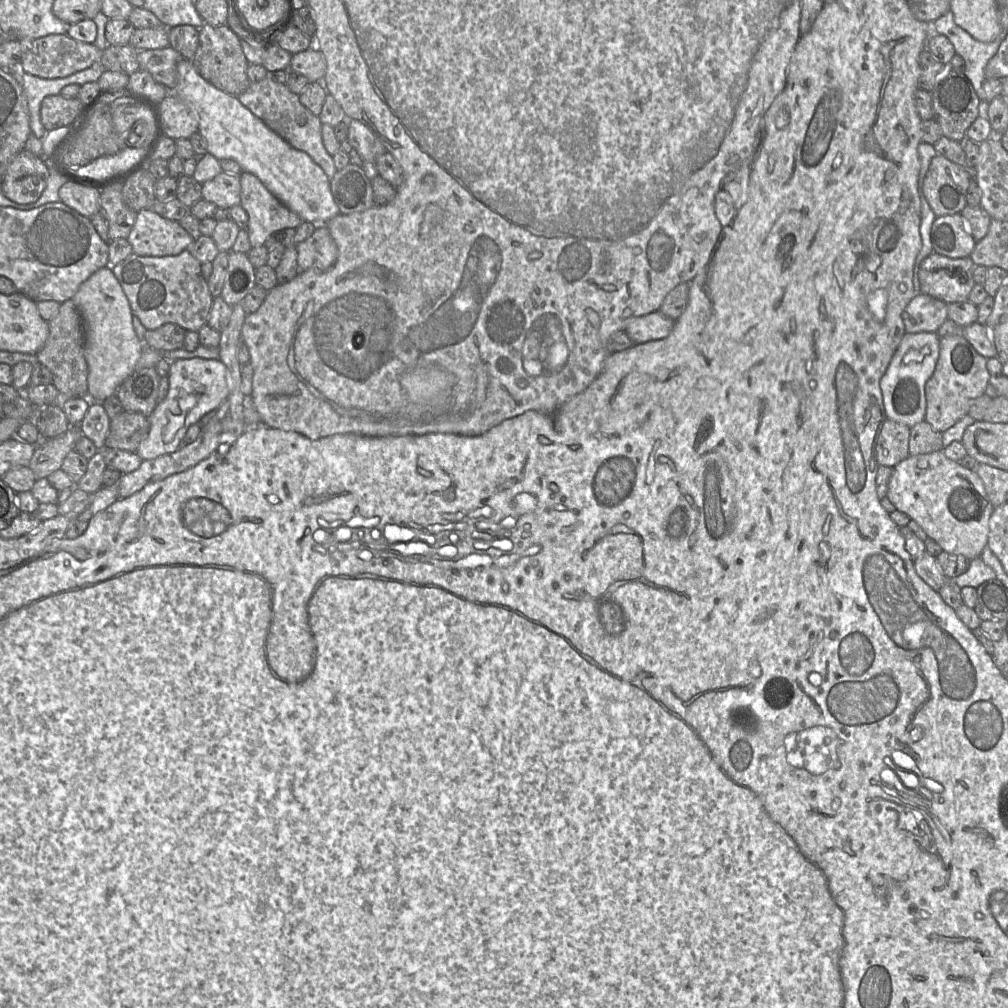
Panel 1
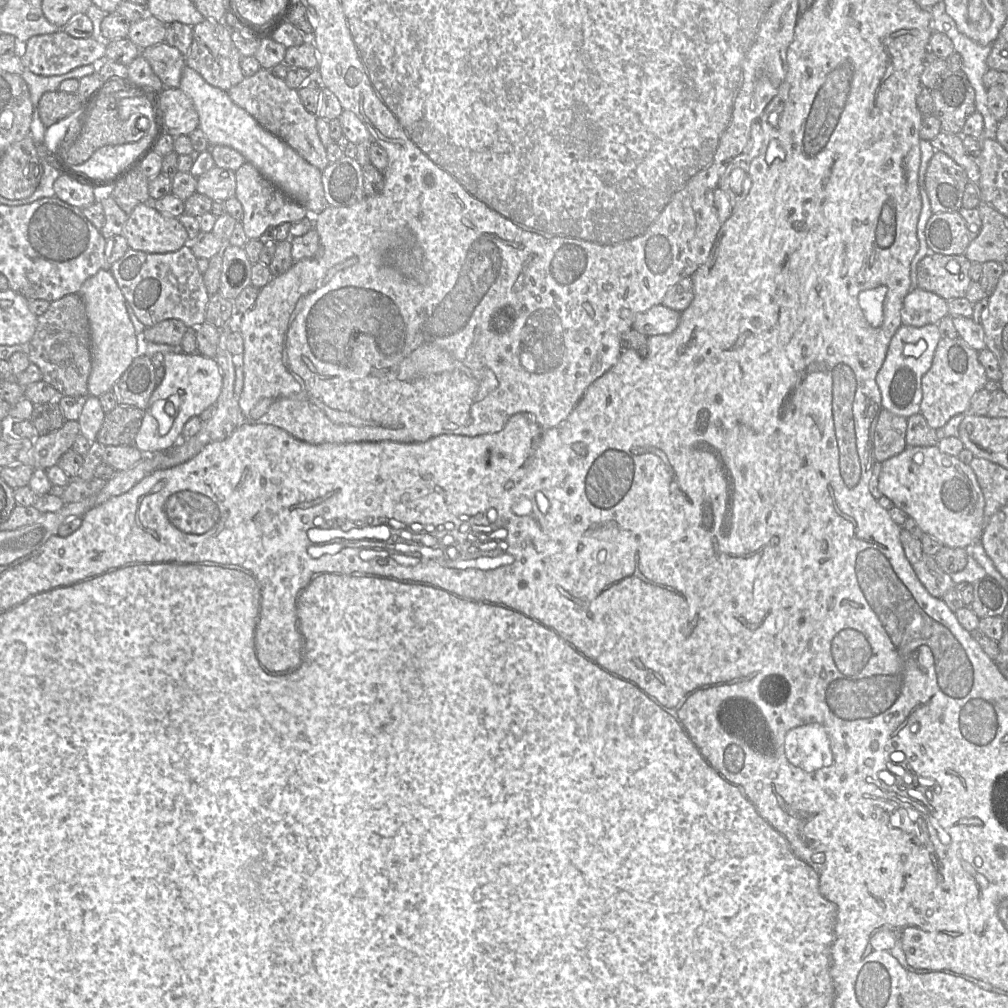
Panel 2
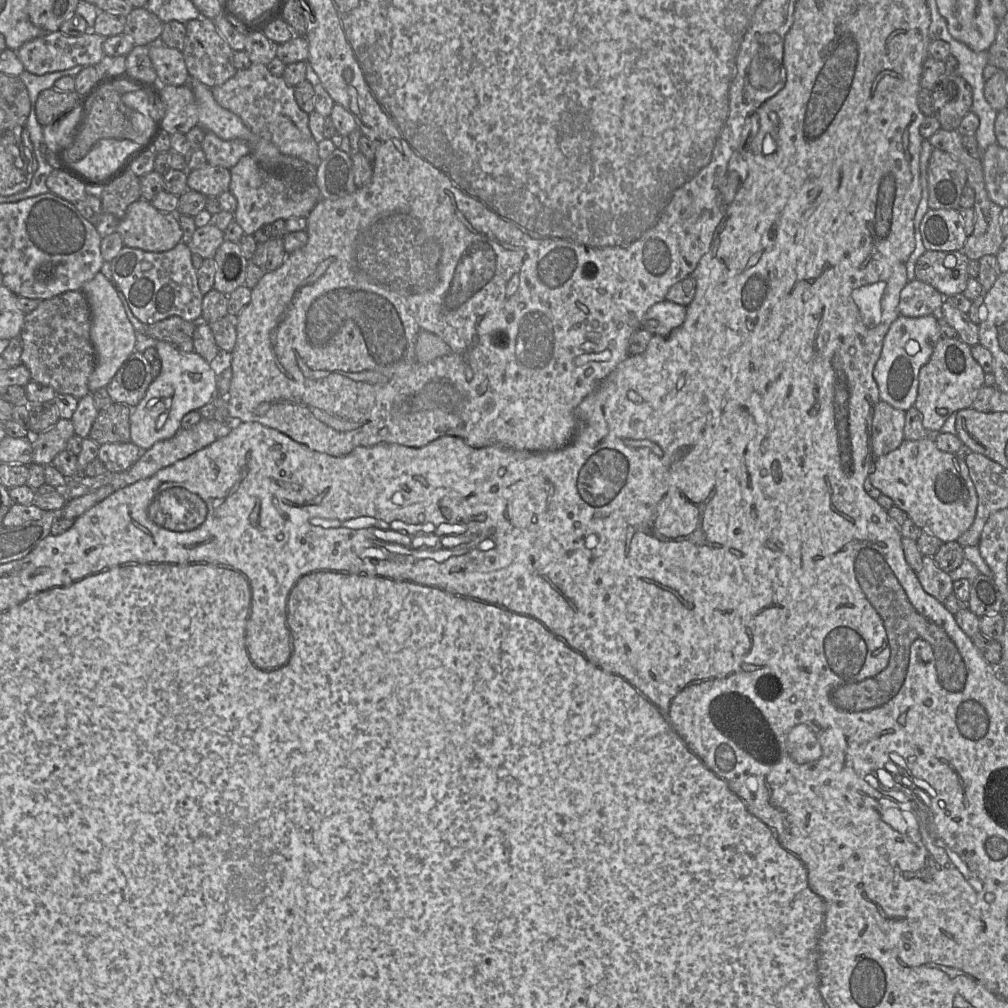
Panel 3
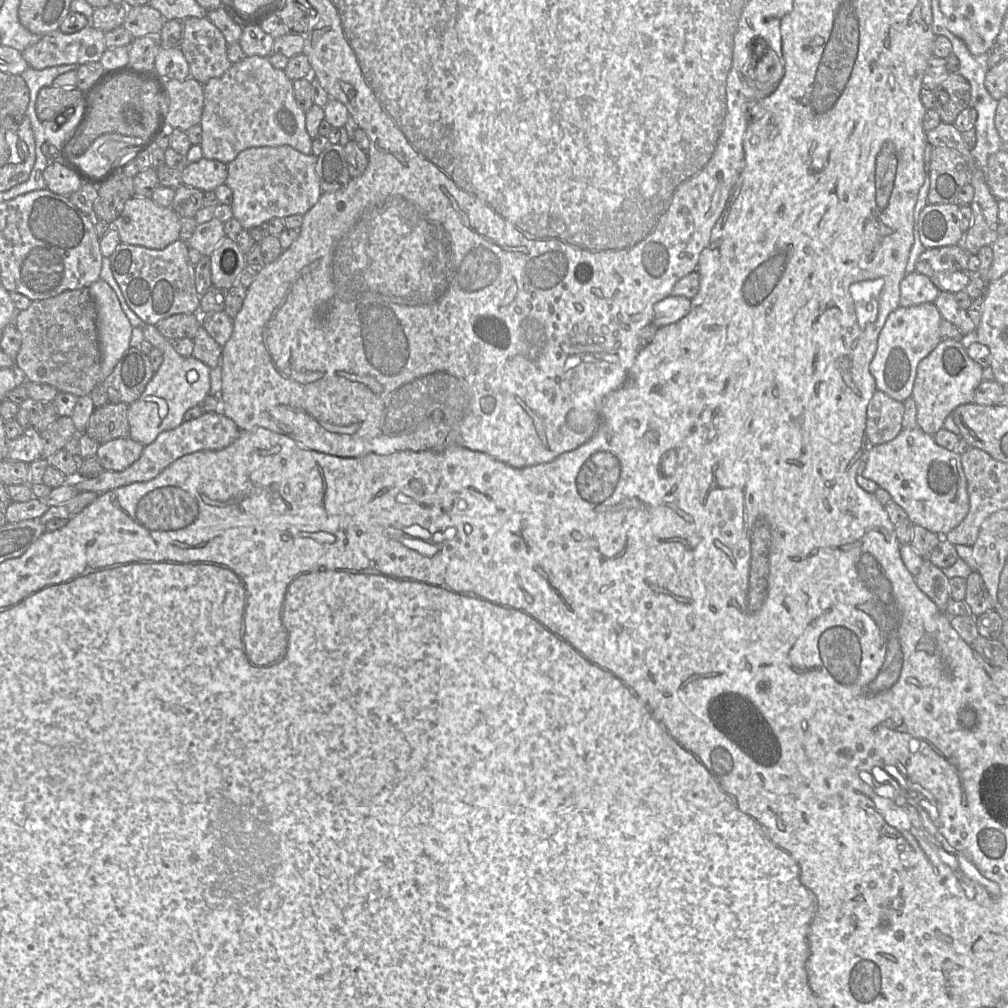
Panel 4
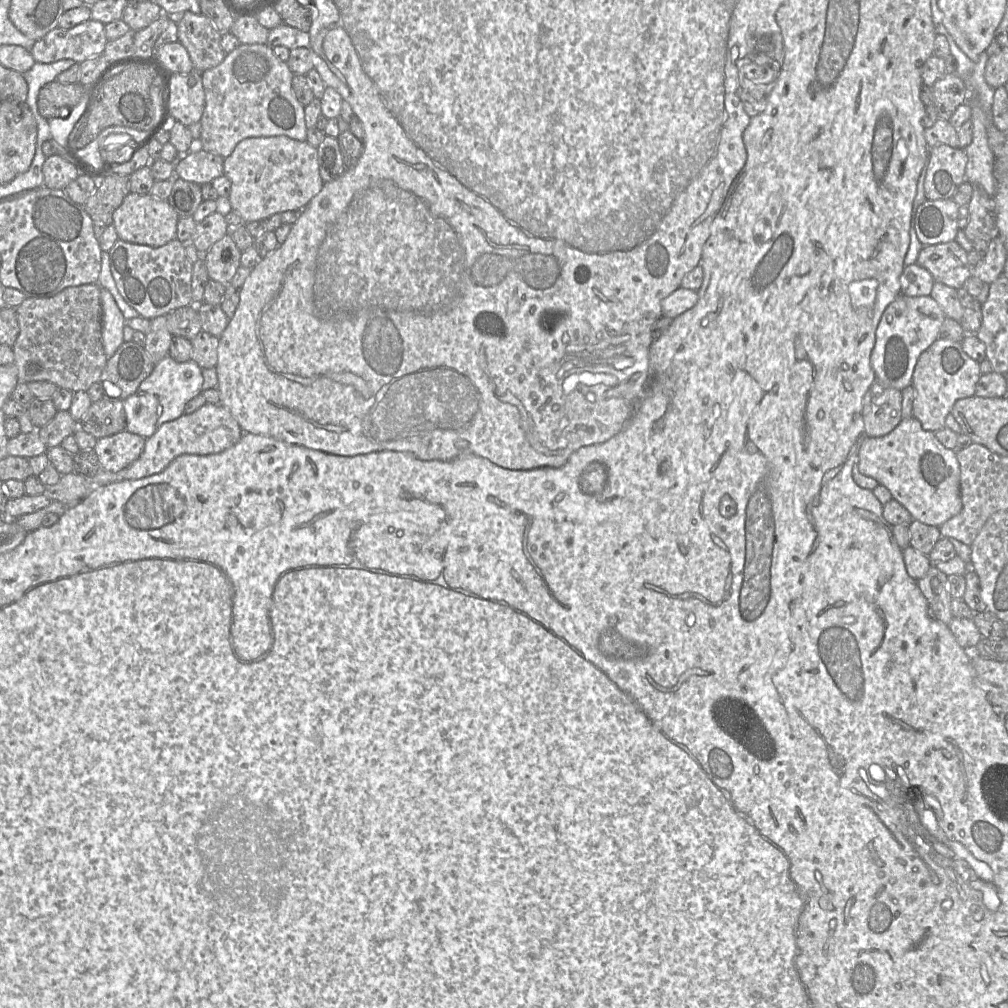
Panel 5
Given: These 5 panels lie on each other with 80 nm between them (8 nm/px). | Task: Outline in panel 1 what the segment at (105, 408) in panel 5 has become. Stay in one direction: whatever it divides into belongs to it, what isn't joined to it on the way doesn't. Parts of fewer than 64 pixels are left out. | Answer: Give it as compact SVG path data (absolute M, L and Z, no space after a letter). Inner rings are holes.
M123 410L110 418L104 448L136 452L140 443L148 436L149 431L149 417L140 412Z

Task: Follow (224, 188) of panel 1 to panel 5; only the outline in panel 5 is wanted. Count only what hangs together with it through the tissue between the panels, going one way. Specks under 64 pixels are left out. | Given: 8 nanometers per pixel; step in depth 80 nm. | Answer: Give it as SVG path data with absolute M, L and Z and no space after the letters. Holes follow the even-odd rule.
M205 150L189 152L175 167L175 176L199 185L224 175L224 158Z

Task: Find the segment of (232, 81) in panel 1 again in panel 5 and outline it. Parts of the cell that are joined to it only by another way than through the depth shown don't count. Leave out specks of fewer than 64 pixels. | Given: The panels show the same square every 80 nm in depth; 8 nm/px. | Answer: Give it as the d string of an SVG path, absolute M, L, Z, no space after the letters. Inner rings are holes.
M185 11L177 17L178 41L187 50L194 70L200 73L219 65L224 60L226 53L220 45L221 35L211 20L203 14L196 15L191 11Z

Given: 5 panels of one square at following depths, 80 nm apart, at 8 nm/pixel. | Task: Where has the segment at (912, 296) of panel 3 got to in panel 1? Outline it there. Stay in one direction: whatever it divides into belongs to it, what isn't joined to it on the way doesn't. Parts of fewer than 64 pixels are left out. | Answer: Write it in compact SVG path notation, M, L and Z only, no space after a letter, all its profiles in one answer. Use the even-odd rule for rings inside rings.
M918 292L903 311L906 333L937 332L948 319L948 304Z

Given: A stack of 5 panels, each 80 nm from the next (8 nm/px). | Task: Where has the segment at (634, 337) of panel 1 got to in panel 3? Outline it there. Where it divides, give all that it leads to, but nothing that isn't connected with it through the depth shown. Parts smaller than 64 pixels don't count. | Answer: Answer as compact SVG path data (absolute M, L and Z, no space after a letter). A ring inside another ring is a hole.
M663 300L652 305L645 313L641 328L652 335L667 335L685 321L687 308L683 305Z

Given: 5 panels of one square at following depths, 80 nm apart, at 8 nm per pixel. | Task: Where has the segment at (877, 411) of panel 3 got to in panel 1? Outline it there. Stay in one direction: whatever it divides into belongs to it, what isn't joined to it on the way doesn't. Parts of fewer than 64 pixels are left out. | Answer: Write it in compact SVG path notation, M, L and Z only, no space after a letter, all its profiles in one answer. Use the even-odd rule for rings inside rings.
M887 417L878 432L875 460L879 466L894 467L909 454L910 428Z

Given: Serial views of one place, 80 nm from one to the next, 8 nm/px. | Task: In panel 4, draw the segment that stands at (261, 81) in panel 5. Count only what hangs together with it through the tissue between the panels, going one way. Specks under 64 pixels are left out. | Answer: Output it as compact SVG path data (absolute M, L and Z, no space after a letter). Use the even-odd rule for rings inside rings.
M246 56L232 63L222 76L207 81L203 88L200 146L205 158L227 165L245 149L282 145L291 146L306 155L312 154L306 113L295 100L293 81L284 70L274 68L268 57Z

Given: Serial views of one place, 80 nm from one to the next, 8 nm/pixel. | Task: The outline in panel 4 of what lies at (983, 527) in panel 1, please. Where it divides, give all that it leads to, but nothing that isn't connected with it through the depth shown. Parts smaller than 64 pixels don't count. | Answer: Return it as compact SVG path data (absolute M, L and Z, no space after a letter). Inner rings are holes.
M919 427L908 430L903 428L893 440L869 446L862 475L885 489L892 500L905 510L914 525L920 525L942 538L958 526L968 513L969 497L961 455L939 446L932 435L923 432Z

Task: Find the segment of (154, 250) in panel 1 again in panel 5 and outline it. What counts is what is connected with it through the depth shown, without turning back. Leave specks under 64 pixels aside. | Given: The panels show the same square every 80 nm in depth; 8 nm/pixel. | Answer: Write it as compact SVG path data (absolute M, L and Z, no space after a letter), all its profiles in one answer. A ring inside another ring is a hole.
M130 192L113 214L113 226L120 240L149 247L161 247L177 238L179 216L167 200L157 199L151 194Z

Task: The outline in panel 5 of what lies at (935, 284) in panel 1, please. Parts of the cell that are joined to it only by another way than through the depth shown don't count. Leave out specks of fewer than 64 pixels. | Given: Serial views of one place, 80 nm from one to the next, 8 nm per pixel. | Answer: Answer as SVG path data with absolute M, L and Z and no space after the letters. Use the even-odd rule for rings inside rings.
M955 240L923 246L917 263L927 269L936 282L956 290L964 287L972 276L968 253Z

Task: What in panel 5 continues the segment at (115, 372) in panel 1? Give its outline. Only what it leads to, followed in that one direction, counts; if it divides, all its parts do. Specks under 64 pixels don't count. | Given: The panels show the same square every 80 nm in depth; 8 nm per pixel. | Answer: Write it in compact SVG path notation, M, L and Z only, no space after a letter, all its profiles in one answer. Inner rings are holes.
M101 288L100 297L102 305L102 343L104 352L109 359L124 342L123 331L126 319L107 289Z

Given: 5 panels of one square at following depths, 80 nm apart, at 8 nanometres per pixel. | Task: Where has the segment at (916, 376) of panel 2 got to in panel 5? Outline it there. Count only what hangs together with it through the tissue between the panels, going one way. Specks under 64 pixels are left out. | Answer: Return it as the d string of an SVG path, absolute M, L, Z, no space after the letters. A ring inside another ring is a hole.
M899 296L885 309L876 329L875 344L870 356L876 379L898 390L912 383L919 356L940 335L945 314L939 304L929 296Z

